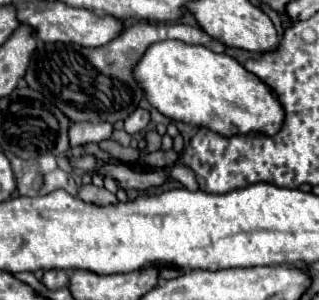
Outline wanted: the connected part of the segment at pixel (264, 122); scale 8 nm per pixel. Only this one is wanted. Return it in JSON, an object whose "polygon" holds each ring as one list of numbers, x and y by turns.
{"polygon":[[163,40,151,44,133,68,145,98,163,116,193,126,207,126,219,134,275,134,283,124,283,108,271,90,229,54,215,54,205,46]]}

